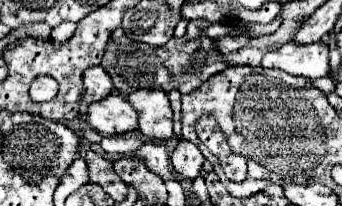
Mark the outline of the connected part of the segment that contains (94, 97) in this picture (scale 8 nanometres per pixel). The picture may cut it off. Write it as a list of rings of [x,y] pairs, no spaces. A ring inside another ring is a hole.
[[[100,65],[86,69],[82,79],[84,79],[84,91],[82,91],[82,99],[80,99],[78,117],[82,121],[86,121],[88,105],[92,105],[96,101],[102,101],[104,97],[108,97],[112,93],[112,79],[108,77],[108,73]]]

